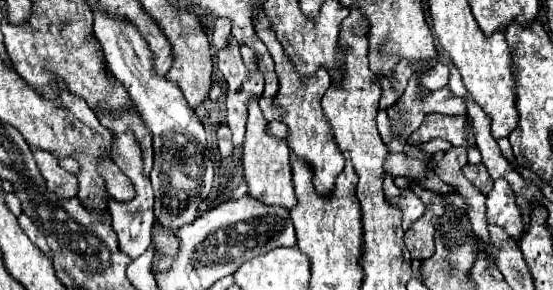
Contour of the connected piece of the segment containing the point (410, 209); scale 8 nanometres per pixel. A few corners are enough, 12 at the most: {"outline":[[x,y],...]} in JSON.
{"outline":[[383,180],[385,200],[403,214],[403,230],[425,214],[425,204],[410,187]]}

